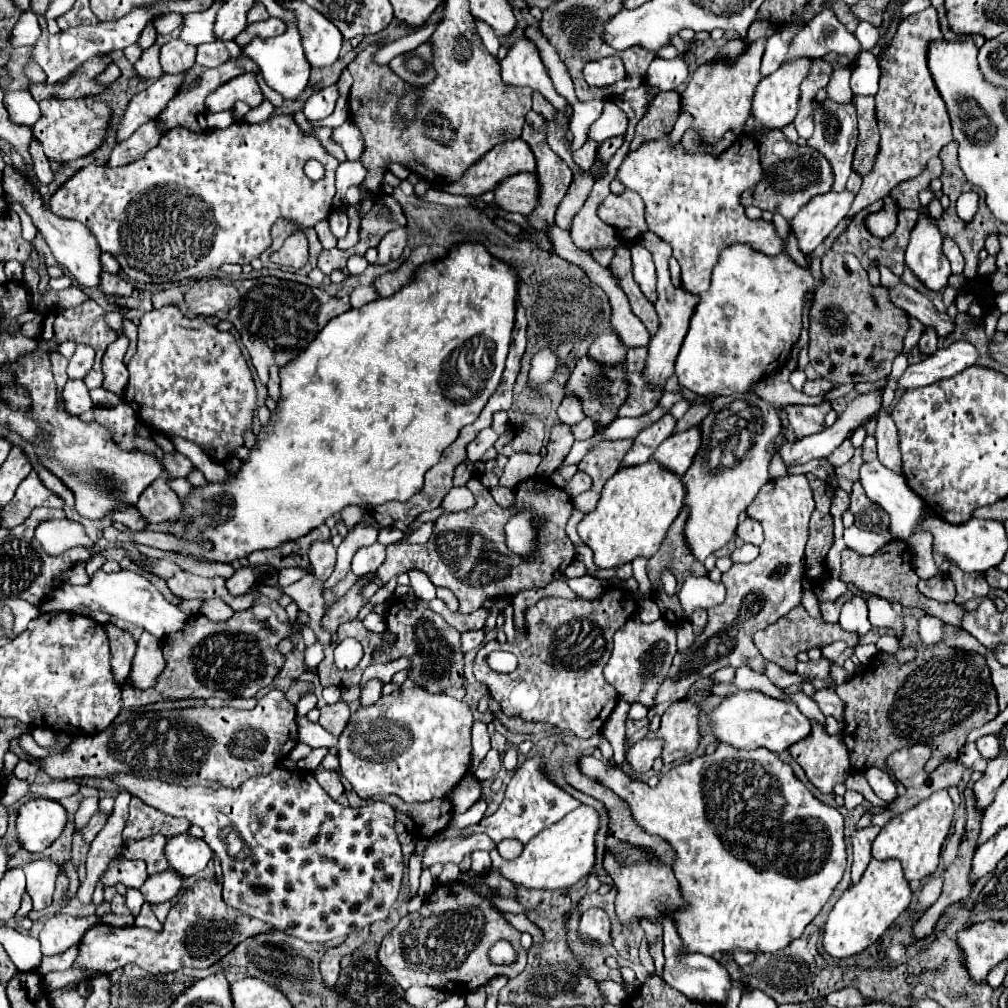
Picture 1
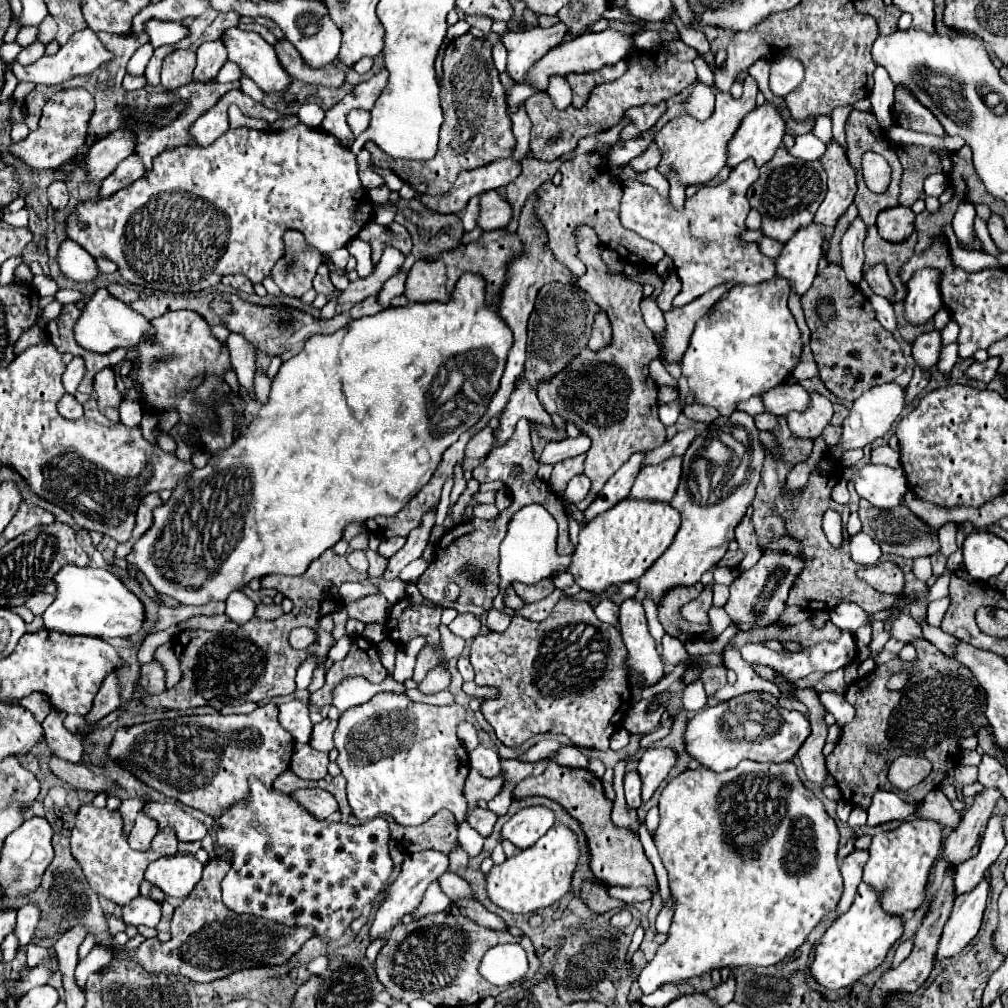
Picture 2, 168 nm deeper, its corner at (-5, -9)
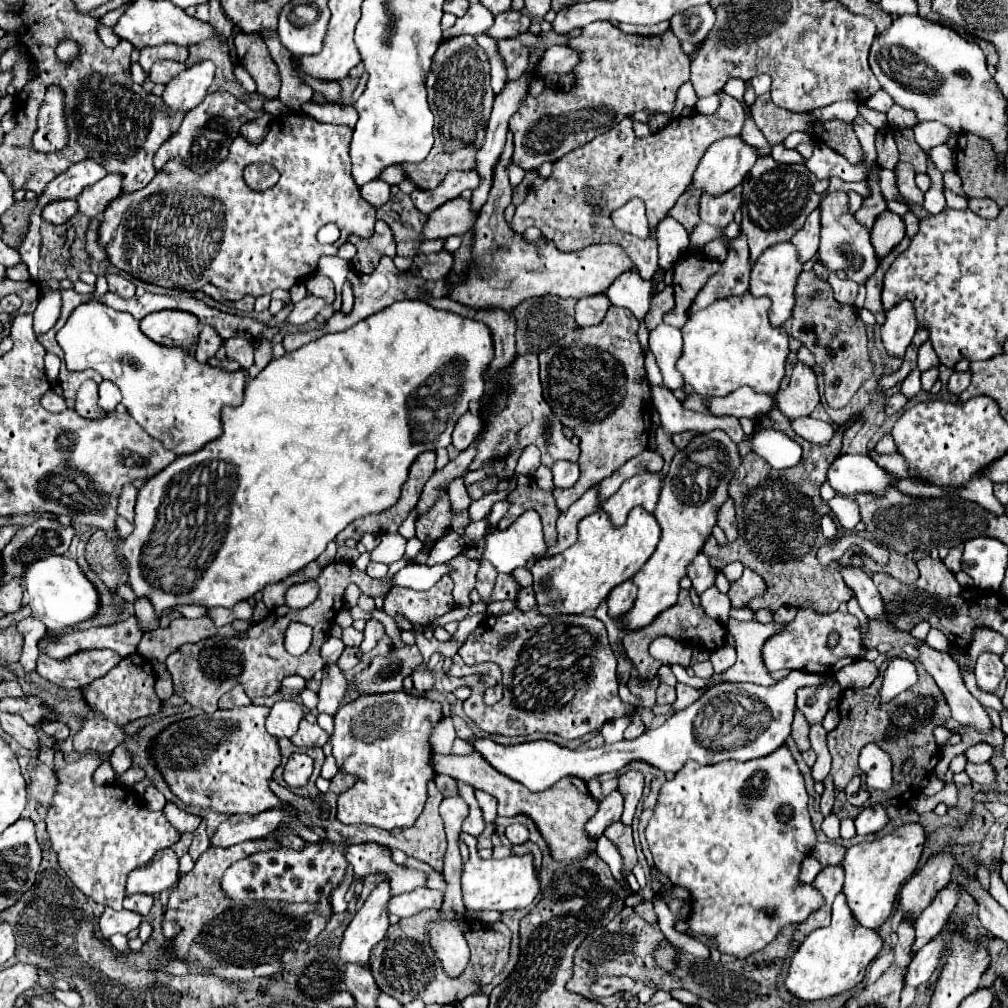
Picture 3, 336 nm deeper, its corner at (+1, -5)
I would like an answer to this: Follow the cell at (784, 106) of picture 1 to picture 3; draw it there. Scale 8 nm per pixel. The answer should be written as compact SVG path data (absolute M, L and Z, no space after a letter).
M727 136L709 146L701 158L693 184L707 194L721 194L743 182L745 174L753 168L759 154L741 136Z

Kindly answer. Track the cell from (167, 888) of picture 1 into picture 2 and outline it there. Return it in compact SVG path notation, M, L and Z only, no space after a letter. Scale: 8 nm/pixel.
M137 896L127 906L123 906L121 920L125 926L149 926L155 928L161 918L161 904L157 904L151 898Z

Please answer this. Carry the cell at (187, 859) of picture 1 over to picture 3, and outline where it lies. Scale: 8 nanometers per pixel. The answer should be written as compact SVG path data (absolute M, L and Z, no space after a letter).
M161 850L153 862L139 866L129 874L127 894L159 894L163 890L171 890L179 880L179 858L169 850Z

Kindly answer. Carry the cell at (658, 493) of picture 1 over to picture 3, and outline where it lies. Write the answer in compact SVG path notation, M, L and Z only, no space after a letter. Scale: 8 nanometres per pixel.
M633 508L623 526L613 526L605 510L583 518L575 546L567 548L563 554L535 562L531 568L539 610L543 614L593 614L615 586L627 582L643 568L659 540L661 526L645 508Z

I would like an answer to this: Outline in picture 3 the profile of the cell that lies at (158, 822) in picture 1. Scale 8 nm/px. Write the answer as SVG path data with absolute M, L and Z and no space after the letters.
M167 802L167 804L165 804L163 814L165 814L165 818L175 826L175 830L177 830L179 834L195 832L197 826L201 823L201 817L195 814L189 814L189 812L177 808L177 804L173 804L173 802Z

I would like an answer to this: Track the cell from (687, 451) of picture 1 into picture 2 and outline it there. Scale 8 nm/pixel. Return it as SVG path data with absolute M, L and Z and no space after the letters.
M669 458L663 464L645 466L629 492L631 498L669 502L677 490L681 478L681 458Z

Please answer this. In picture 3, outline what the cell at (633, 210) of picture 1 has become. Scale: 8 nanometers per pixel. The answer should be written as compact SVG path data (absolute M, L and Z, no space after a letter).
M723 90L717 92L717 96L721 98L721 104L715 114L673 118L665 128L647 138L637 138L633 120L623 118L613 130L565 154L565 158L555 162L549 180L539 188L531 188L527 198L517 206L511 228L523 234L529 226L537 226L561 252L581 250L581 246L599 242L619 244L639 268L641 276L651 280L657 270L657 242L651 238L641 240L617 230L611 222L611 212L623 206L629 198L639 196L645 200L653 224L669 214L677 198L689 188L705 150L719 138L739 134L745 124L741 102L727 96Z

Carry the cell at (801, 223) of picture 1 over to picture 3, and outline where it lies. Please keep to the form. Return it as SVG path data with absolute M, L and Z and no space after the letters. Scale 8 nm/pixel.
M779 242L771 248L767 248L751 266L751 286L749 292L753 296L769 296L771 298L771 310L769 318L775 326L781 326L789 316L795 306L795 286L797 278L803 272L803 264L799 260L799 252L791 242Z

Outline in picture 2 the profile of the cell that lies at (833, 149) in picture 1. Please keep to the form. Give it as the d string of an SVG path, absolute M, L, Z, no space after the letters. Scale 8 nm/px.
M835 142L827 144L827 152L821 158L821 164L825 166L829 176L829 192L821 202L813 222L821 224L825 240L831 240L837 220L847 212L847 208L855 198L857 184L855 184L855 170L849 166L845 150L839 144Z

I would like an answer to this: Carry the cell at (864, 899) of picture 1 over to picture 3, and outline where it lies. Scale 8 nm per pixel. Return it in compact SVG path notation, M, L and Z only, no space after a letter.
M841 892L833 902L831 924L813 930L791 958L791 968L785 986L791 994L795 994L801 1000L819 1000L847 992L863 980L869 962L881 952L881 948L883 938L879 936L879 932L869 930L855 920L845 900L845 894Z

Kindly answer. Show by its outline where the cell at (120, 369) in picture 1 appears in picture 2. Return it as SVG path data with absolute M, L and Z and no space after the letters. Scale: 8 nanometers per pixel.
M109 368L101 370L97 376L95 376L95 386L93 386L93 394L97 394L97 406L99 406L99 412L105 414L113 424L119 422L119 412L117 412L117 406L119 402L123 400L119 390L117 390L117 384L115 384L115 372Z

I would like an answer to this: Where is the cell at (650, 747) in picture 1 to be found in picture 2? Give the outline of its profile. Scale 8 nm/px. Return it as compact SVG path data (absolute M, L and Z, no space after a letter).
M637 770L625 774L625 802L627 802L627 808L641 806L641 780Z

